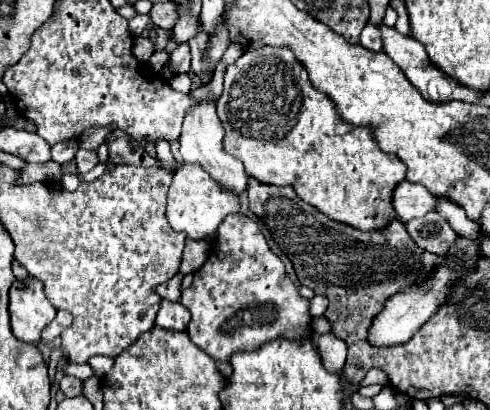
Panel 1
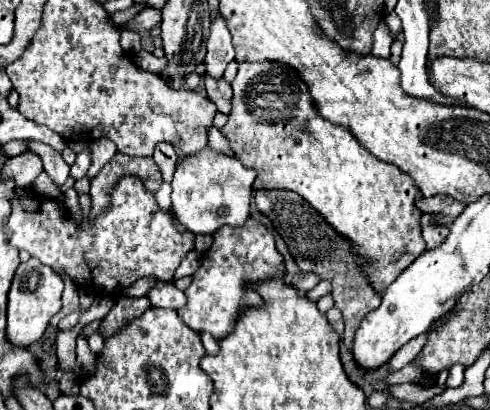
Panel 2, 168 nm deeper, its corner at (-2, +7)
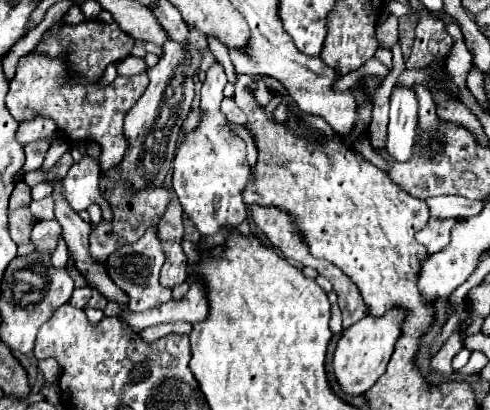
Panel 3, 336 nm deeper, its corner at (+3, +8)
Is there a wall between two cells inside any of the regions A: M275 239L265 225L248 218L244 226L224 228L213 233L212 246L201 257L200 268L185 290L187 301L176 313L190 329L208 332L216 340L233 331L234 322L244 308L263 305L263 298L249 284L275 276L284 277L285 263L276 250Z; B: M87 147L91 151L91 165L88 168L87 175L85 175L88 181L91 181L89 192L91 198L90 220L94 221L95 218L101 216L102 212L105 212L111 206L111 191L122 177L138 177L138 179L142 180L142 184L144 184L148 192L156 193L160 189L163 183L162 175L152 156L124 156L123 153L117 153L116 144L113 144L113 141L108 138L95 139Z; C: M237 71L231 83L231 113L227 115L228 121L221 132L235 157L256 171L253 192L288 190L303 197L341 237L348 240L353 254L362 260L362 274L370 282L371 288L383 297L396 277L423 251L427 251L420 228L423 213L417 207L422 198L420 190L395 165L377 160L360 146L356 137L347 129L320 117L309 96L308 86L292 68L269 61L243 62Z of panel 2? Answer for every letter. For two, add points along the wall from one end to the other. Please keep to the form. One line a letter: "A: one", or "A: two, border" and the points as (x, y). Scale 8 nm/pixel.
A: one
B: two, border (116, 152), (103, 167), (91, 182)
C: one

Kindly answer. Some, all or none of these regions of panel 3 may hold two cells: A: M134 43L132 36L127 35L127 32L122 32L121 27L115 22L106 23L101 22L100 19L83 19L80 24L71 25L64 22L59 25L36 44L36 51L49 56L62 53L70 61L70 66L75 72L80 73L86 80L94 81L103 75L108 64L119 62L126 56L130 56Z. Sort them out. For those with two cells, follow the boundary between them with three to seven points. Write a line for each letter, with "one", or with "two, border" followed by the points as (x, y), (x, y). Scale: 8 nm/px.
A: one

